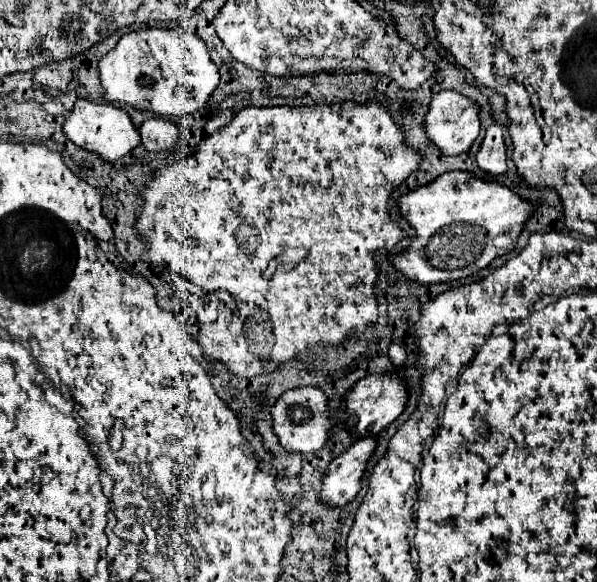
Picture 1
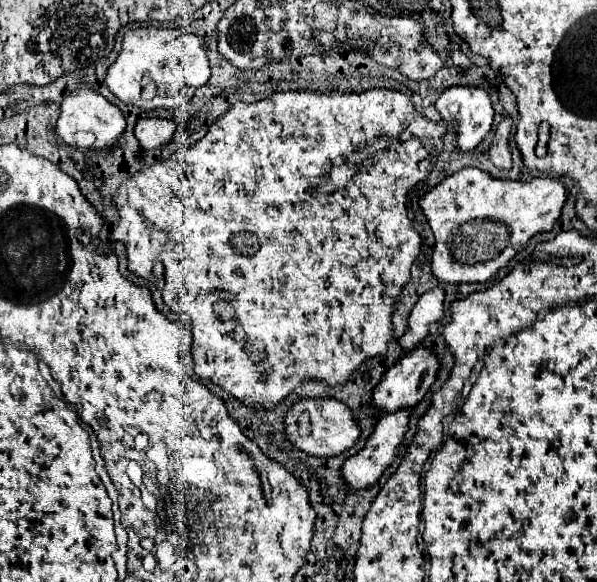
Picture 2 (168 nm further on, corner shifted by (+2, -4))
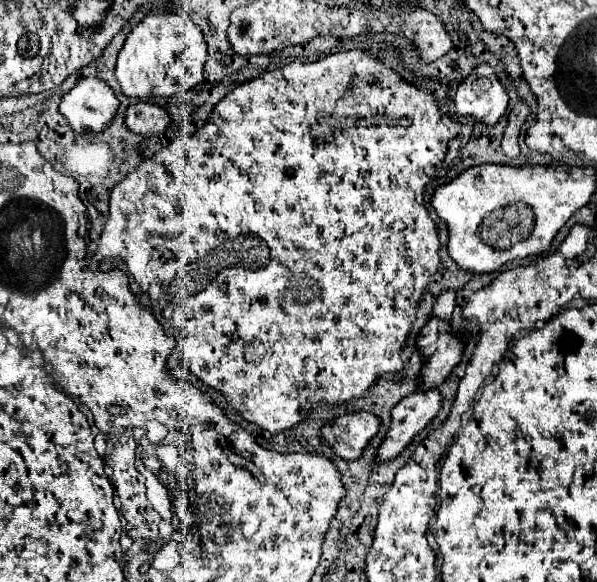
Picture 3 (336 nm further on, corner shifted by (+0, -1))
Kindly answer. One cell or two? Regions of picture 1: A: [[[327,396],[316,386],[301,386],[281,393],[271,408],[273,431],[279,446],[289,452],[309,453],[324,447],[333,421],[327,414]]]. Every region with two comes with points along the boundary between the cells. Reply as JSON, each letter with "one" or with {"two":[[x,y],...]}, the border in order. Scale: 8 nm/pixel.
{"A":"one"}

